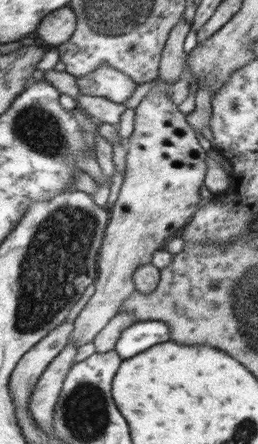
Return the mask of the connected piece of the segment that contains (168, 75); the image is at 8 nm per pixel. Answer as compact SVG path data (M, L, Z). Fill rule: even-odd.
M179 20L175 28L168 36L166 46L163 47L162 58L159 62L159 74L157 78L174 84L176 80L184 76L184 50L182 49L182 42L184 41L190 24L186 24L184 20Z

